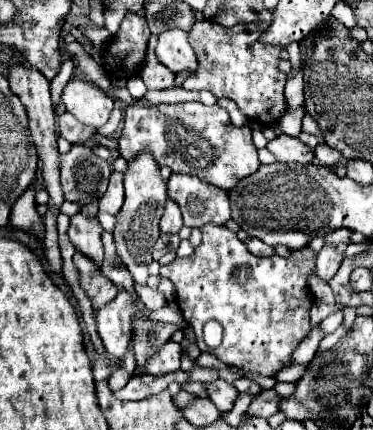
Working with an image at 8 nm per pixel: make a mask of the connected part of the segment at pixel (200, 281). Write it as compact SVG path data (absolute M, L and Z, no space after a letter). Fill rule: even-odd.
M204 225L202 229L202 245L194 251L192 257L176 259L170 265L160 267L160 275L168 277L176 287L178 307L188 321L188 325L196 331L196 345L200 351L214 353L222 363L230 367L238 367L248 373L258 373L262 377L276 377L276 373L288 365L292 365L292 353L300 345L302 339L310 333L310 309L312 295L308 293L308 277L314 275L316 253L306 245L304 249L292 251L290 257L254 257L248 253L242 241L226 229L224 225ZM216 319L224 327L224 343L216 349L210 349L202 339L202 327L206 321Z

